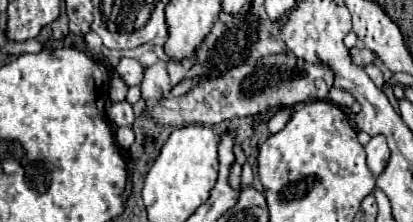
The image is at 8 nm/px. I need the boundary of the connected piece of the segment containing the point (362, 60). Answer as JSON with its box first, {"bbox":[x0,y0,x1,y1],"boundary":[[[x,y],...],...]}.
{"bbox":[350,47,374,67],"boundary":[[[354,47],[354,49],[350,49],[350,53],[352,53],[354,63],[360,65],[360,67],[364,67],[364,65],[368,65],[368,63],[374,61],[374,53],[368,51],[368,49],[356,49],[356,47]]]}

